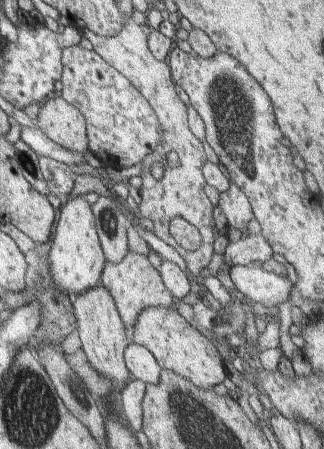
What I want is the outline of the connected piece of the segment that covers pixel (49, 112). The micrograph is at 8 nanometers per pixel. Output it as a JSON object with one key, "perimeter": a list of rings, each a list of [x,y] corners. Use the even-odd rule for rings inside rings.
{"perimeter":[[[55,93],[38,108],[36,128],[49,140],[70,152],[84,153],[88,147],[87,124],[82,111]]]}

